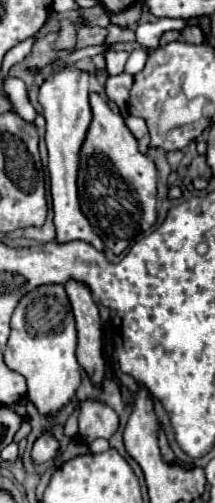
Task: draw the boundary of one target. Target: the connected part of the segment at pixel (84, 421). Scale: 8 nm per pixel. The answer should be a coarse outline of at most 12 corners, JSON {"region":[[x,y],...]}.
{"region":[[82,400],[78,440],[92,444],[118,428],[116,412]]}

